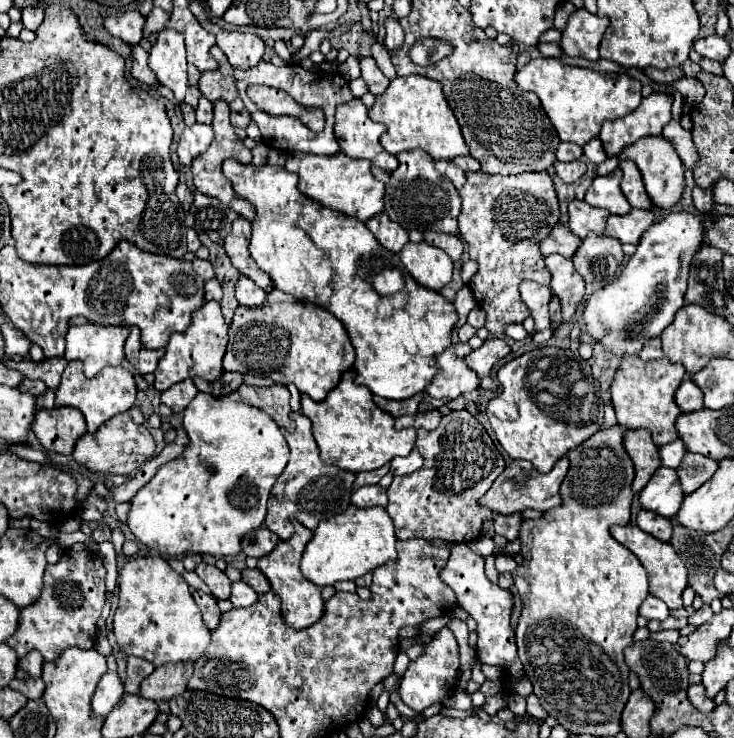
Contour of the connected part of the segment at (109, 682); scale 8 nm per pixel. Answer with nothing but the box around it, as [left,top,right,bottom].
[92,672,124,716]

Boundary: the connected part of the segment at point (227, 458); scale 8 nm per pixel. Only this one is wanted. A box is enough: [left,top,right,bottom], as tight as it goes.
[128,392,288,558]

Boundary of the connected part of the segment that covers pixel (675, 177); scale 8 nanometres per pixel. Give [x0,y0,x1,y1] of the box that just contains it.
[618,136,686,210]

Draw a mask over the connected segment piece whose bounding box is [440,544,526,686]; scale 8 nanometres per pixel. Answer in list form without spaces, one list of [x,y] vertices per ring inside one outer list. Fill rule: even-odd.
[[[458,544],[454,552],[450,554],[448,564],[442,568],[440,578],[456,592],[458,604],[478,622],[478,646],[476,646],[476,658],[482,664],[496,664],[504,670],[504,682],[506,686],[512,682],[522,680],[524,666],[518,658],[516,652],[516,640],[514,640],[514,630],[512,630],[512,610],[514,610],[514,600],[510,590],[502,590],[498,584],[492,584],[486,574],[484,574],[484,558],[480,554],[474,554],[466,544]]]

